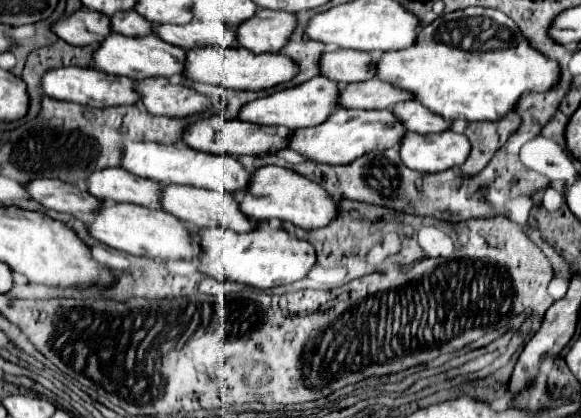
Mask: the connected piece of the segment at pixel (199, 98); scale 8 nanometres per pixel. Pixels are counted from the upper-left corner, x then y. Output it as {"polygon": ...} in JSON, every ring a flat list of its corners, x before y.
{"polygon":[[147,77,135,83,145,109,153,115,187,117,211,107,211,101,185,85,173,85,167,77]]}

